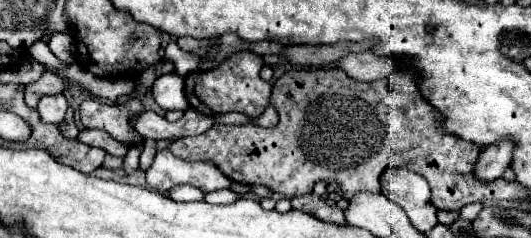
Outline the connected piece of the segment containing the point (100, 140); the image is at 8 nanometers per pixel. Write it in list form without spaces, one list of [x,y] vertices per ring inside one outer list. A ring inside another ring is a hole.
[[[81,130],[79,136],[77,136],[77,140],[83,142],[83,144],[87,144],[87,146],[101,148],[101,150],[105,150],[107,154],[117,156],[117,158],[125,156],[127,150],[129,150],[129,148],[125,148],[125,146],[119,146],[119,142],[115,142],[105,130]]]

